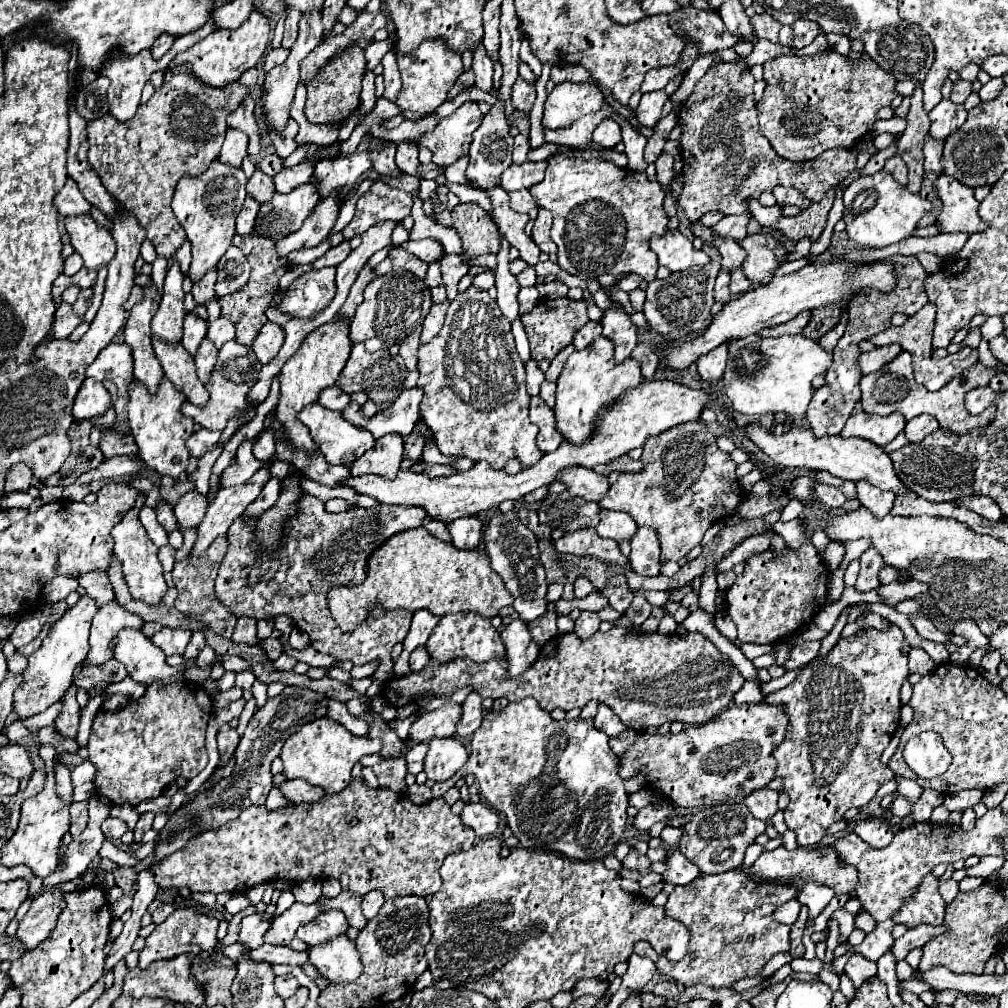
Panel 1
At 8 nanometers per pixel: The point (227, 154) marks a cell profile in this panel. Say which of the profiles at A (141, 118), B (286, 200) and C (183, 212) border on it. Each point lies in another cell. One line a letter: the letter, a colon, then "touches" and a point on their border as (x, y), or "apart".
A: touches (222, 143)
B: apart
C: touches (227, 163)

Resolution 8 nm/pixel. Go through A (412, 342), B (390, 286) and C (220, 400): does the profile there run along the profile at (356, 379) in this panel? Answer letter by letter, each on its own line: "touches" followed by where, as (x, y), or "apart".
A: touches (404, 362)
B: touches (367, 350)
C: apart

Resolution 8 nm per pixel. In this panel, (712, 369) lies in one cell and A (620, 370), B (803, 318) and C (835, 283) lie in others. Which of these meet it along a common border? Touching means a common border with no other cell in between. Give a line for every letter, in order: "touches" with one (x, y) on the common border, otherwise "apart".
A: apart
B: apart
C: touches (709, 351)

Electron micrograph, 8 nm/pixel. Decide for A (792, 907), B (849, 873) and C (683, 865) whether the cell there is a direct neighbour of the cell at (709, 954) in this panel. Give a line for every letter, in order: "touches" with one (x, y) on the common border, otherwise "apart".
A: touches (778, 907)
B: touches (769, 882)
C: touches (688, 883)

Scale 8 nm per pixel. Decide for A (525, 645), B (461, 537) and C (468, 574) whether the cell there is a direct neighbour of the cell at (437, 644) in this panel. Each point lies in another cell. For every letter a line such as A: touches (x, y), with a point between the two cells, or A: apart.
A: touches (502, 642)
B: apart
C: touches (467, 611)

